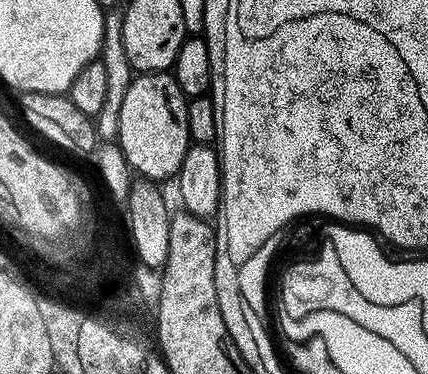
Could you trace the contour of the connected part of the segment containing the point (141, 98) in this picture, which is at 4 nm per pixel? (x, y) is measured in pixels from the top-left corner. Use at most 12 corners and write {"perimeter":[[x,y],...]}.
{"perimeter":[[169,72],[134,75],[116,143],[138,177],[176,177],[191,141]]}

